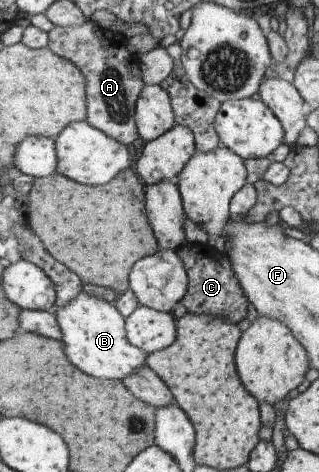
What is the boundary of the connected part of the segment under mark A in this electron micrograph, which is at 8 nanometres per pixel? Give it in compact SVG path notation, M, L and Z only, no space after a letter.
M91 18L79 26L54 26L48 32L48 47L57 56L70 60L85 76L86 121L128 147L140 137L135 122L135 105L145 84L140 61L127 50L127 42L127 36L114 34Z

